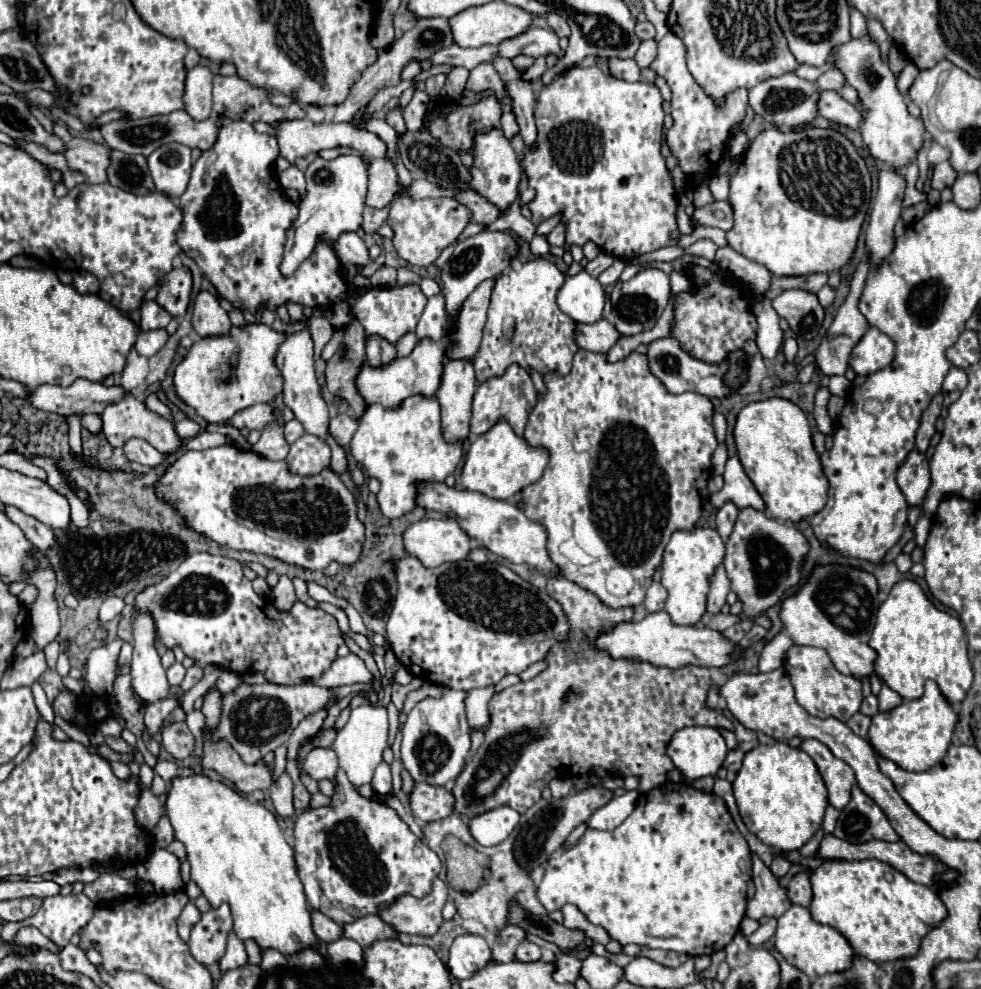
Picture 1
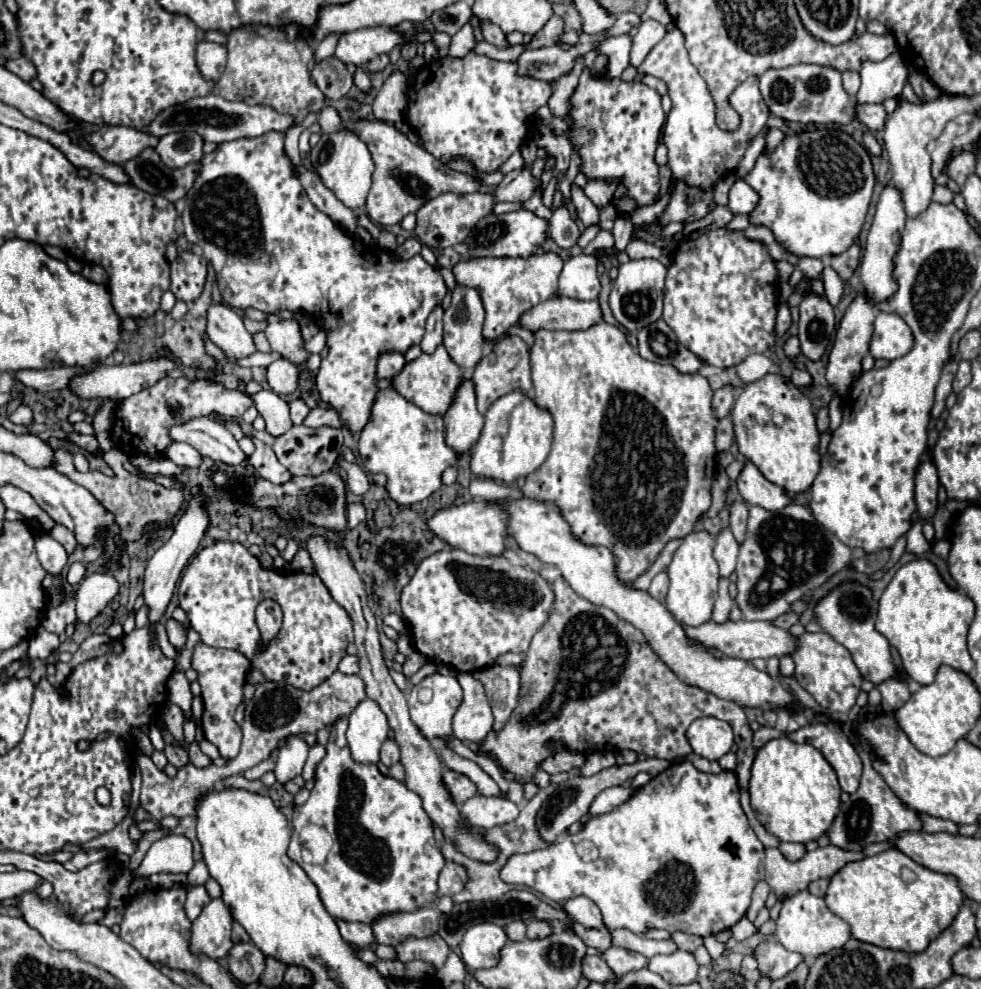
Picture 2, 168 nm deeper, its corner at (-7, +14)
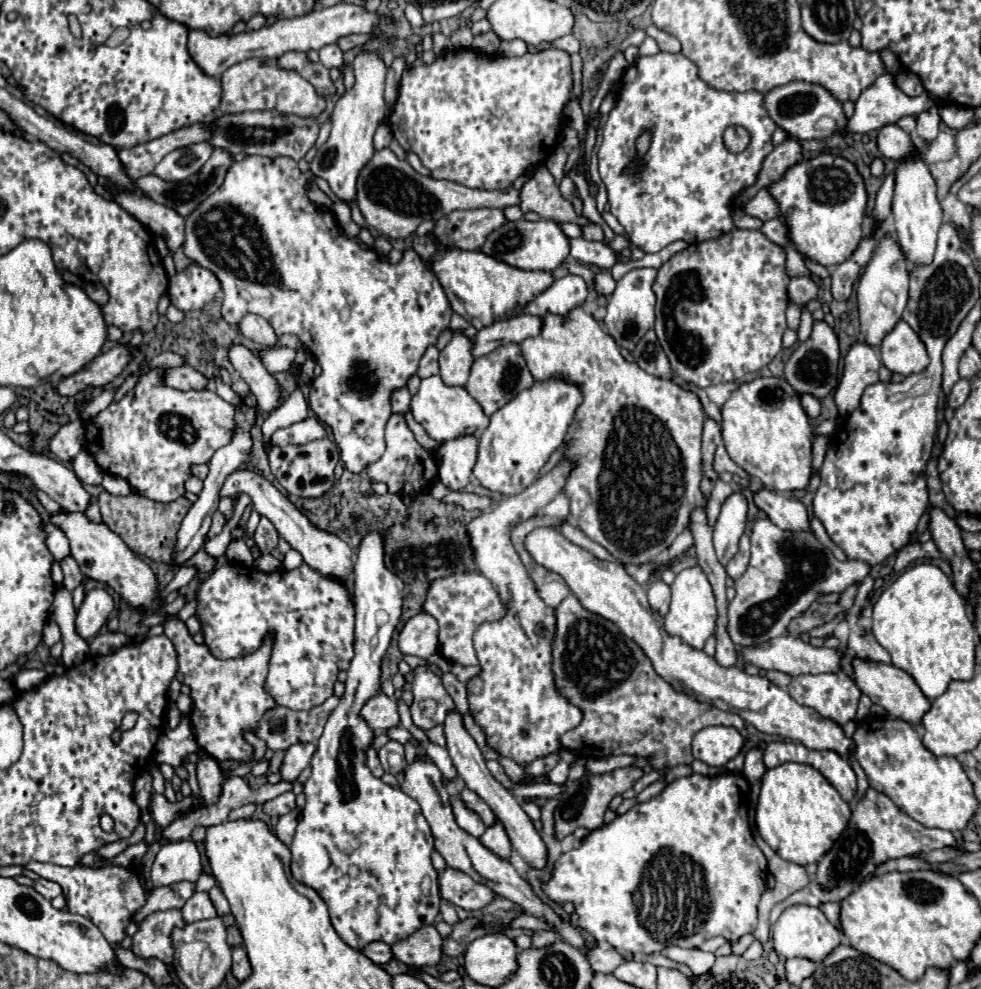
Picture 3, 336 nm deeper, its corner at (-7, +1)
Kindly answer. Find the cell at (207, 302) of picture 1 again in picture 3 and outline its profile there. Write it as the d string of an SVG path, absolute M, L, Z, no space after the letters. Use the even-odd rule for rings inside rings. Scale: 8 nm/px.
M232 343L228 349L228 361L232 363L234 371L248 383L258 401L258 407L266 413L274 411L280 397L280 387L274 377L264 369L260 359L246 345Z

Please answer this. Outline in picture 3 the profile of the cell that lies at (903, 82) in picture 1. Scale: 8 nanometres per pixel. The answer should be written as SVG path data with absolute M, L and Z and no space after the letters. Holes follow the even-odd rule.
M922 111L920 115L916 115L916 135L926 139L926 141L934 141L936 135L940 131L940 117L932 115L930 111Z

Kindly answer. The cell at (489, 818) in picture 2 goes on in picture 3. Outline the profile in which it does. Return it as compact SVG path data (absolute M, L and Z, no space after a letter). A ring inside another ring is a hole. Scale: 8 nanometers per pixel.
M452 797L452 809L454 809L454 815L456 815L456 823L466 831L470 833L472 837L482 837L482 833L486 831L486 825L484 821L474 813L470 811L466 805L462 805L462 801L458 797Z

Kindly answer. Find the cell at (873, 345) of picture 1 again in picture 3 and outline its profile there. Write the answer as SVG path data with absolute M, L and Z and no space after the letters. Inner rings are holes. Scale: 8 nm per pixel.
M902 319L880 343L882 365L894 373L920 373L928 365L928 355L920 337Z

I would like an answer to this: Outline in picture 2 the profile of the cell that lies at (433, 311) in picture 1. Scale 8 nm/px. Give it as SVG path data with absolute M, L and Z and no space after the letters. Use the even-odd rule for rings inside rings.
M436 306L432 310L432 314L428 316L428 322L426 322L426 334L424 334L424 340L420 344L422 352L426 354L432 354L436 350L436 346L442 344L442 306Z

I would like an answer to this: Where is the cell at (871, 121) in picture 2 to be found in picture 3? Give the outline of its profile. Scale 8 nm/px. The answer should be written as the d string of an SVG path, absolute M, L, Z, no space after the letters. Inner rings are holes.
M884 125L876 139L878 149L888 159L904 159L914 151L912 137L898 125Z

